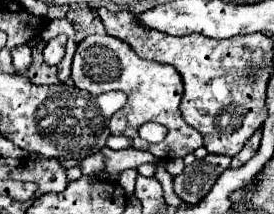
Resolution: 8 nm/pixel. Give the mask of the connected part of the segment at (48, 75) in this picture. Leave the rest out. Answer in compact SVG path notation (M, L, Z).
M32 51L32 57L34 57L34 61L28 67L26 77L36 85L56 85L58 83L58 75L56 75L58 69L46 65L40 51Z

